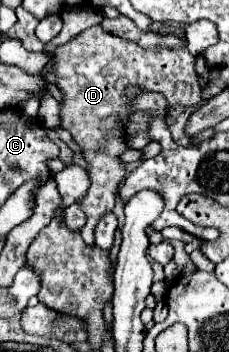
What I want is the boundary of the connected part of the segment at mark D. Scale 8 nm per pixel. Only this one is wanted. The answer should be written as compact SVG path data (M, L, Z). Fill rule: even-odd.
M100 24L86 28L80 32L76 38L70 42L58 46L54 50L54 60L52 60L52 72L56 76L56 88L62 94L60 100L60 126L66 128L74 142L80 146L80 152L86 160L86 172L90 178L90 188L84 194L82 200L78 200L78 206L86 214L86 224L82 228L82 238L86 244L94 242L94 226L98 218L114 208L116 202L116 192L120 182L126 176L126 164L120 160L120 156L128 150L128 138L124 138L124 118L132 116L132 102L136 96L126 96L126 88L138 86L142 94L146 92L156 92L162 94L168 100L170 108L192 108L192 106L202 106L202 86L200 86L200 76L196 74L196 58L186 50L146 50L140 48L136 42L130 42L126 38L114 36L106 30L102 30Z

